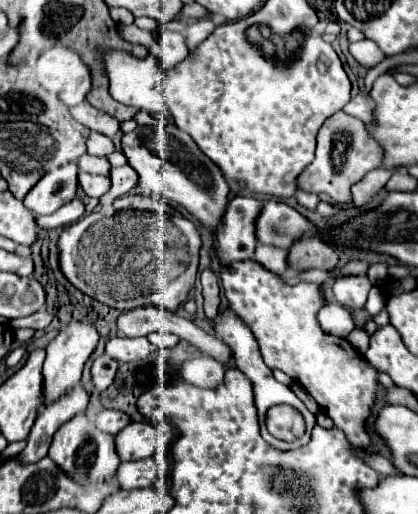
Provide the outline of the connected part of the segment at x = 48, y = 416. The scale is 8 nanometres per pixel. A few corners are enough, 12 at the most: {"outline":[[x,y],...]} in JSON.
{"outline":[[81,383],[37,415],[19,461],[49,451],[55,431],[89,405]]}

